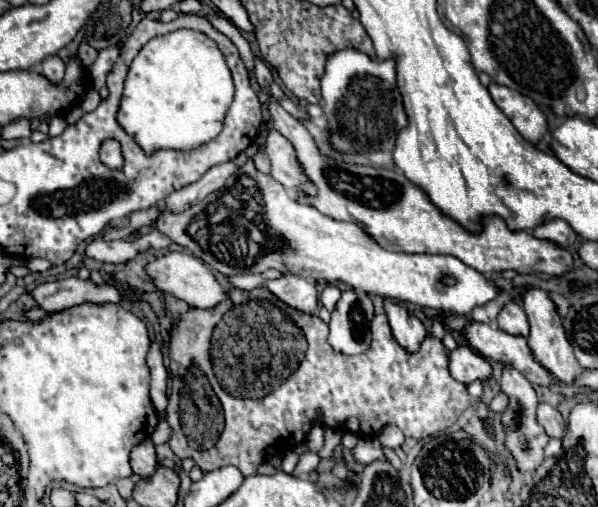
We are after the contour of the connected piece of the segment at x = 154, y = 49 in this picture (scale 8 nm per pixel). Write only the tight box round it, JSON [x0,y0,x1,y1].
[117,28,233,152]

